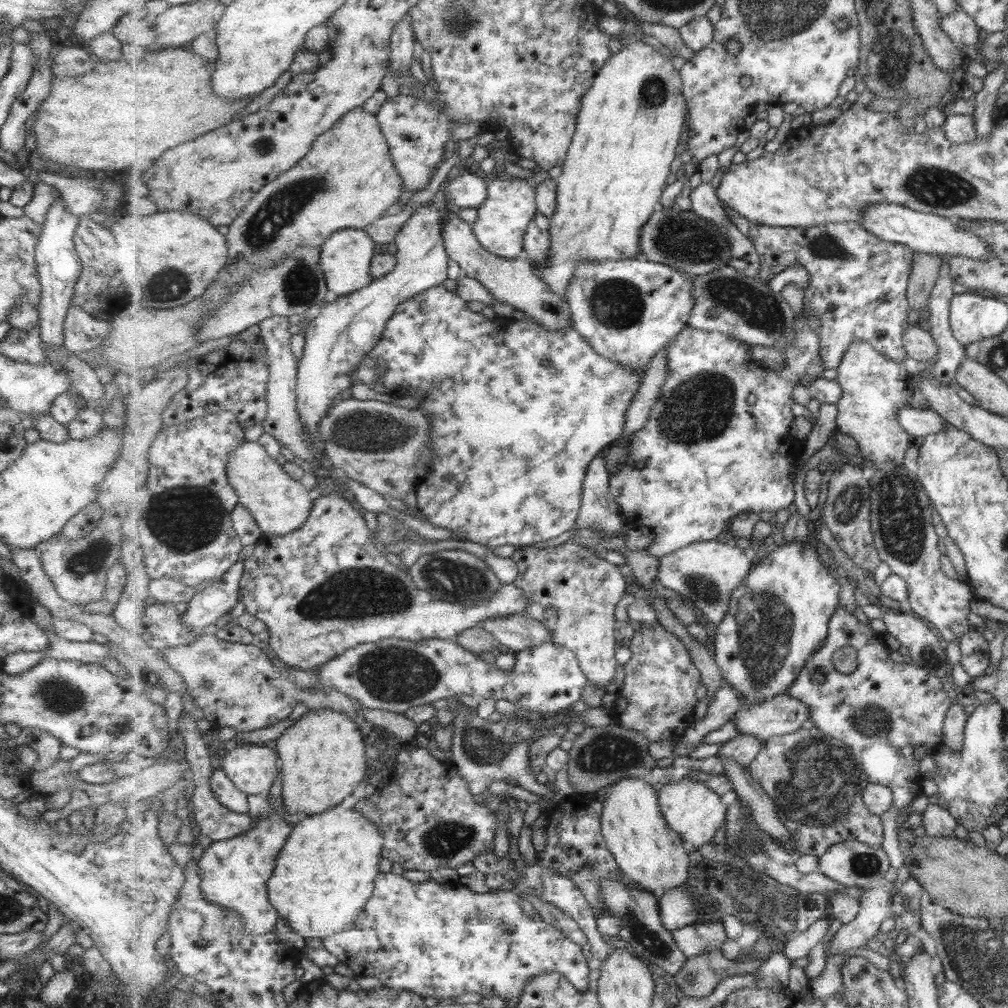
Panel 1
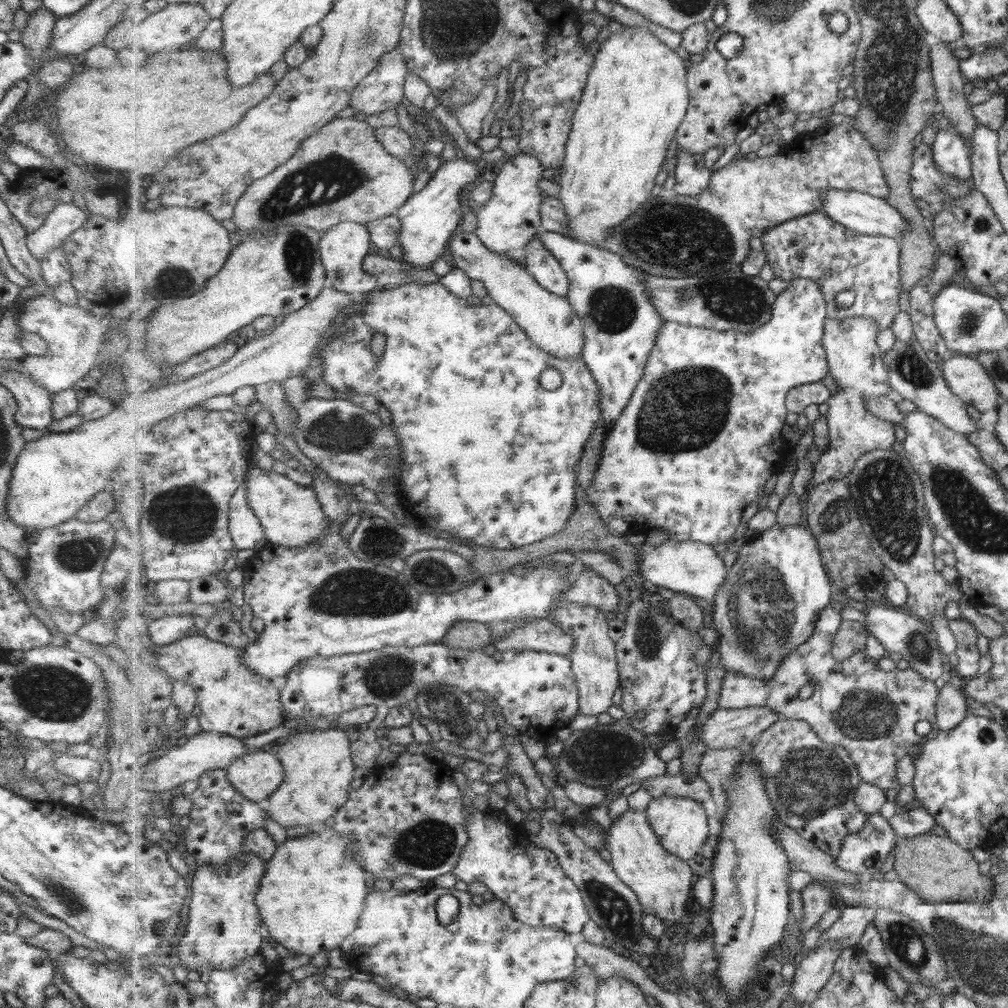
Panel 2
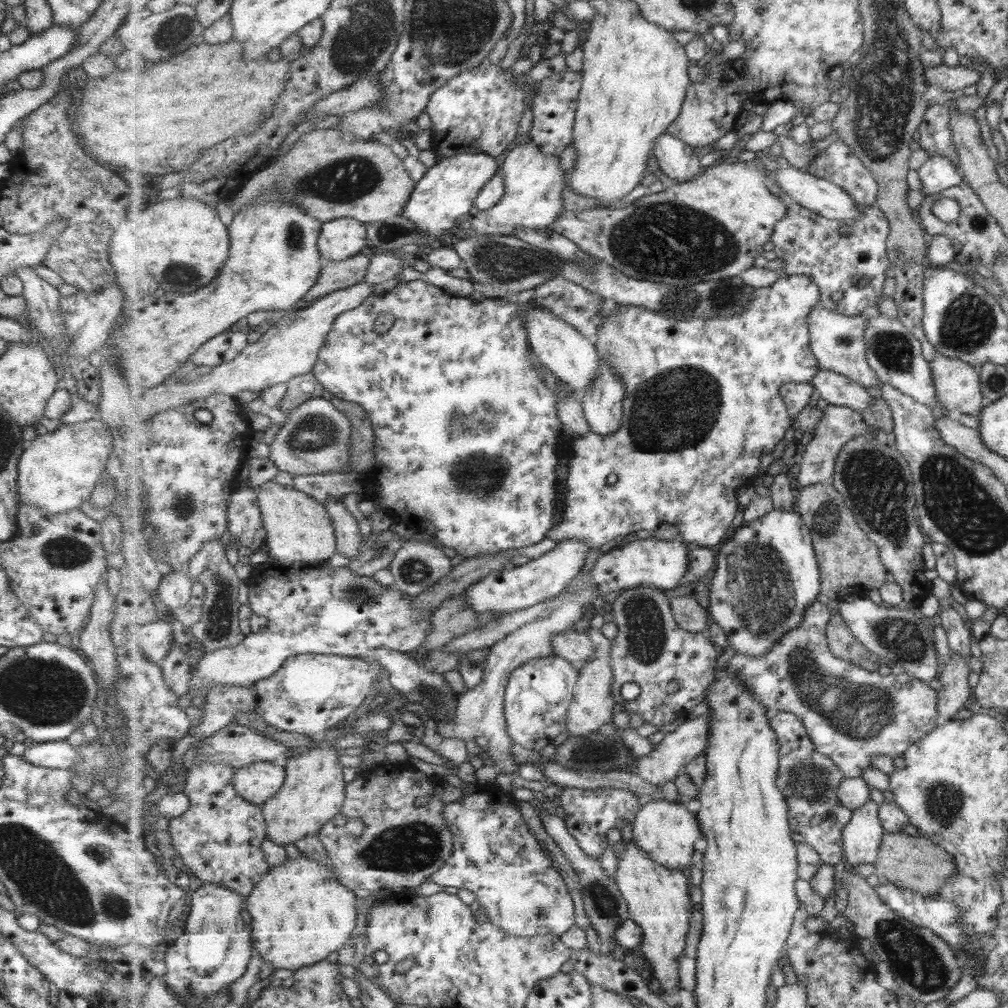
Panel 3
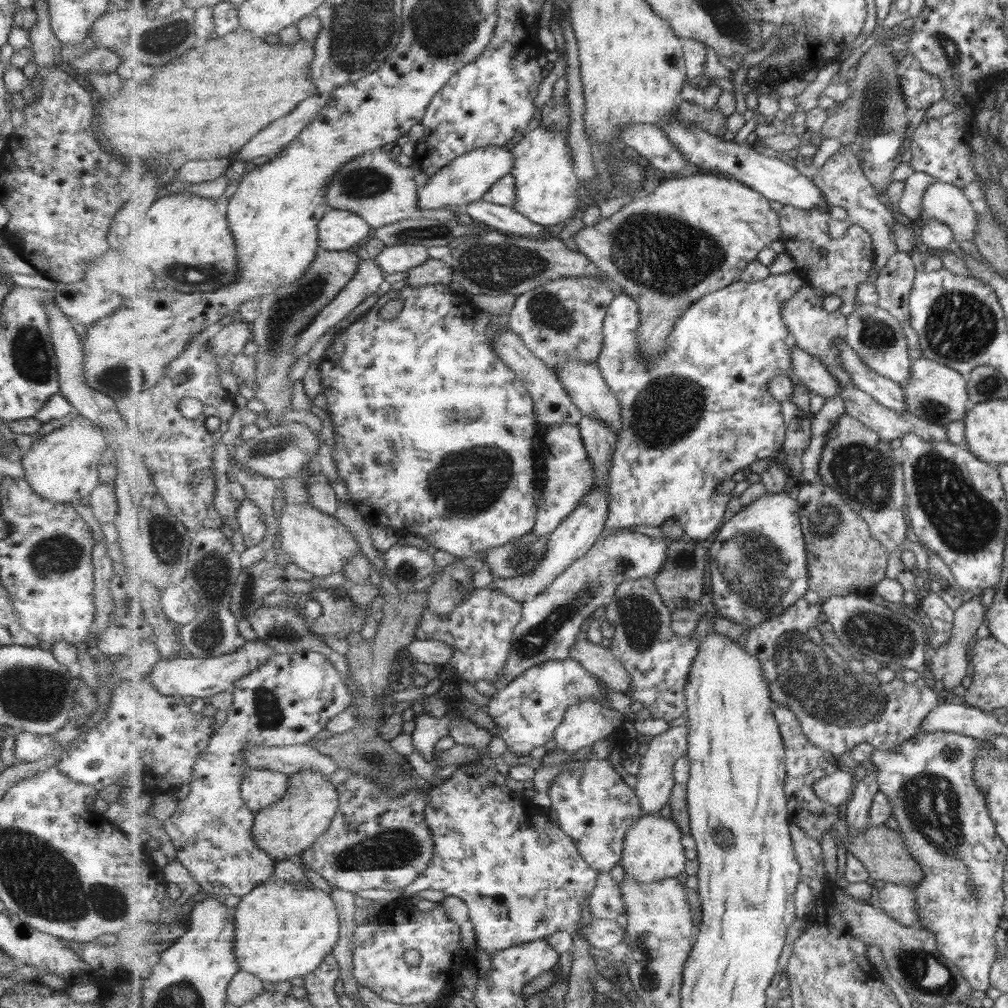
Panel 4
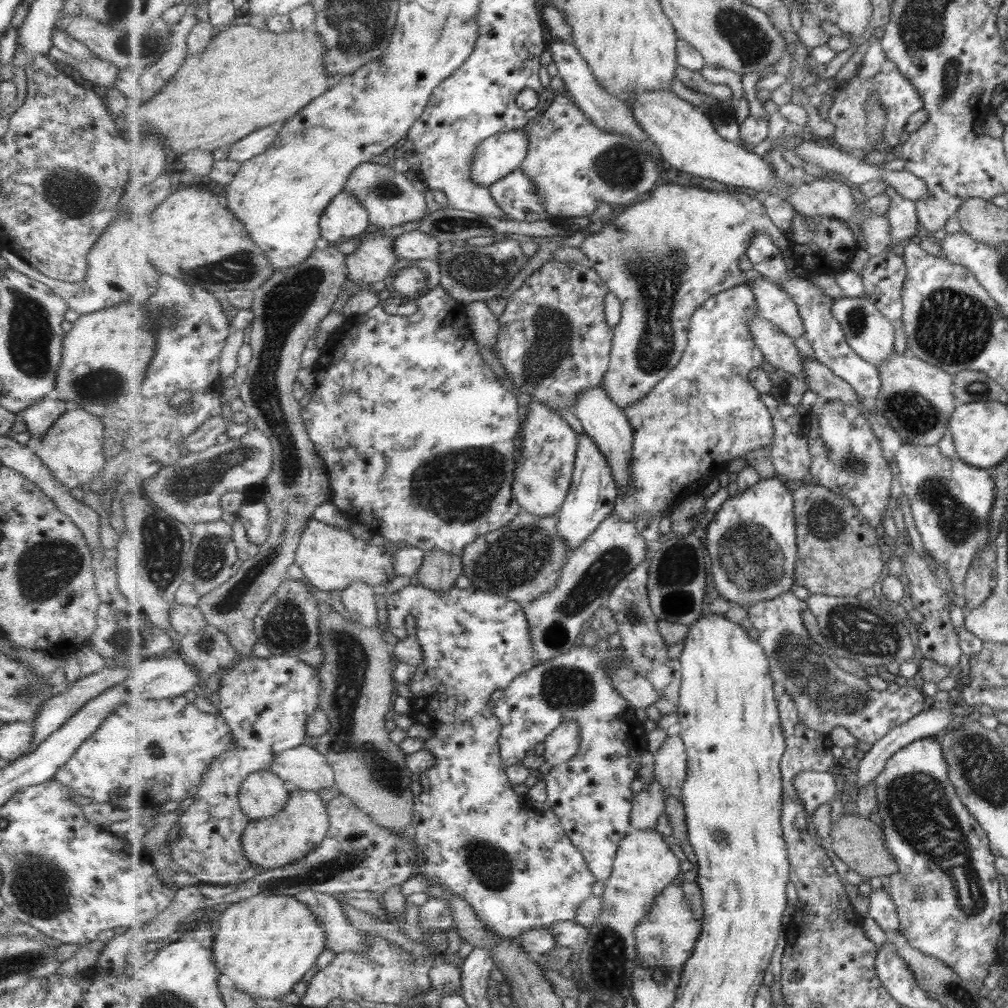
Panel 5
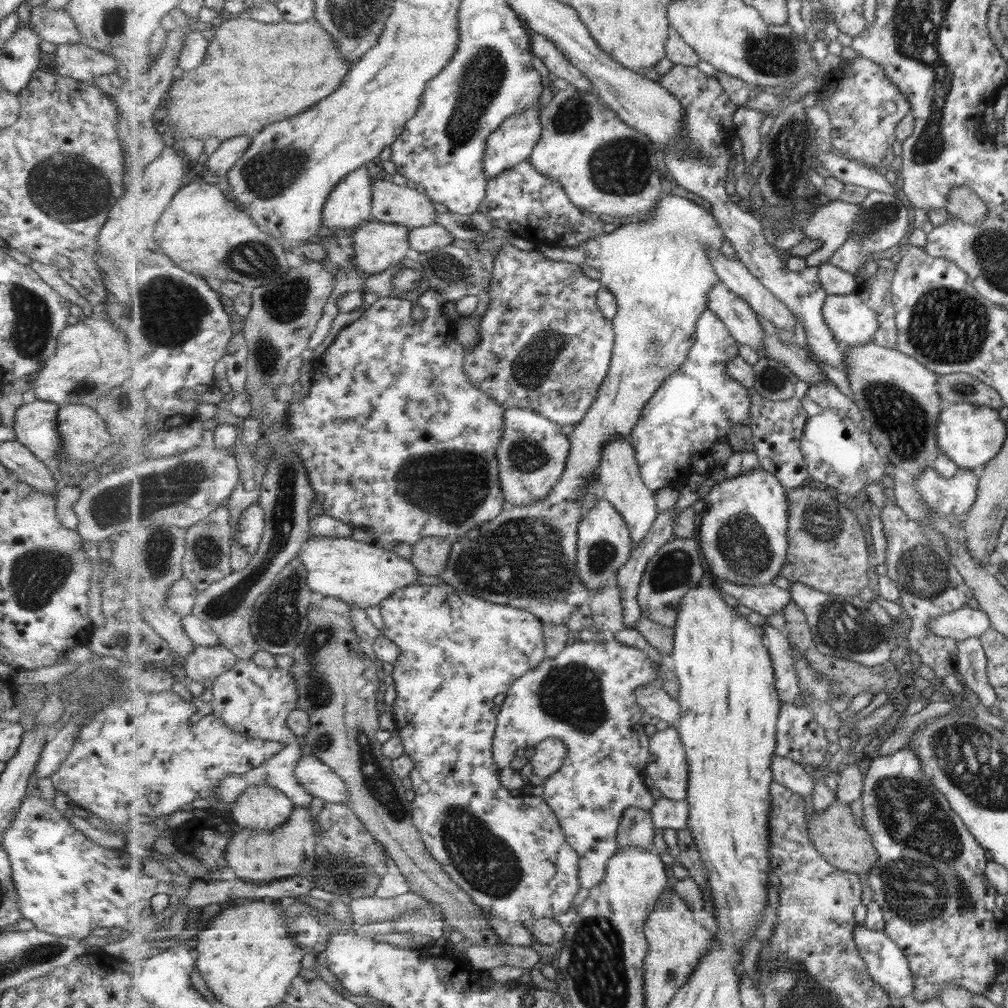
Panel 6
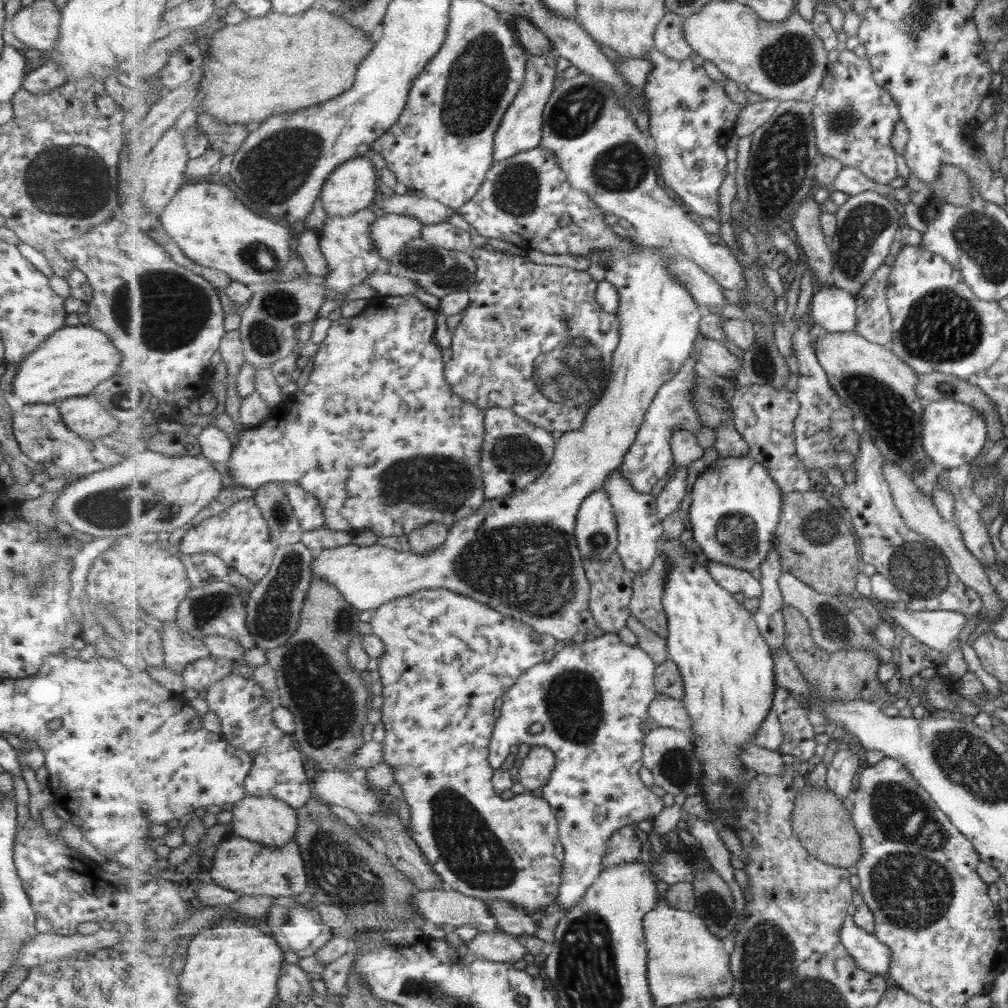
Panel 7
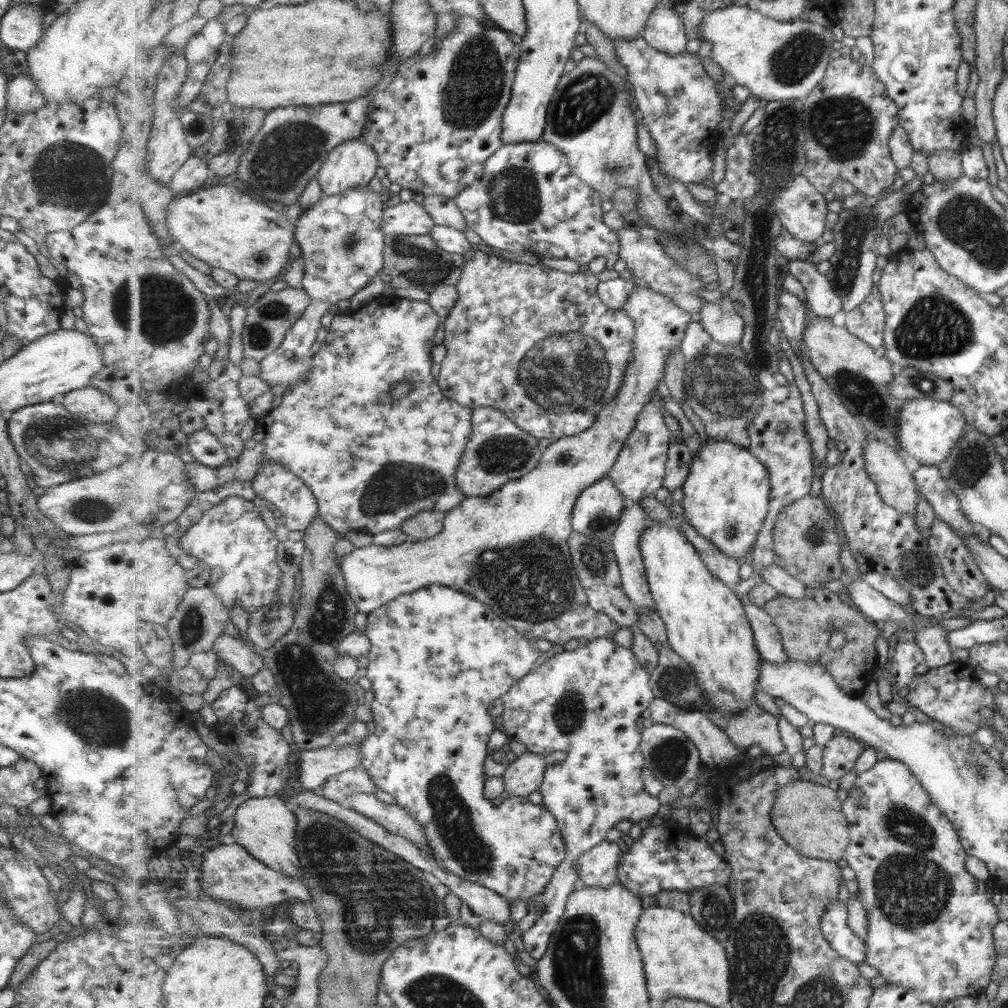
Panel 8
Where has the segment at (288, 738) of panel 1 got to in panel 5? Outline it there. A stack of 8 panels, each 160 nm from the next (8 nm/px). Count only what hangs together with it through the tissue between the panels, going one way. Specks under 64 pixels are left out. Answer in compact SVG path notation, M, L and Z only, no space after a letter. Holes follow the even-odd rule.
M296 788L279 814L271 818L251 820L242 838L243 849L247 853L247 859L263 871L281 868L301 861L309 853L313 853L324 841L329 829L328 807L320 792Z

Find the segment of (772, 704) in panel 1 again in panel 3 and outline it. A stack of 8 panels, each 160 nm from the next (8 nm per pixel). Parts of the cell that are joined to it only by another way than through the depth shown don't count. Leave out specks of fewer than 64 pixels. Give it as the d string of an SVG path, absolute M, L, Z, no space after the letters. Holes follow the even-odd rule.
M713 710L697 718L689 719L679 725L675 731L667 733L649 756L638 759L635 764L636 774L657 787L662 787L667 781L675 780L677 775L681 774L685 764L707 752L711 744L711 720L713 720Z

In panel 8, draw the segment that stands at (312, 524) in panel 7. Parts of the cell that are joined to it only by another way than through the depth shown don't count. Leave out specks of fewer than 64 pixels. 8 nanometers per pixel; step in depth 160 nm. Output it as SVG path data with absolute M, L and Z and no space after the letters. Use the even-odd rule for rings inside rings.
M265 463L252 480L257 496L272 502L285 517L287 527L292 531L306 531L313 520L320 515L320 503L313 491L293 471L276 463Z

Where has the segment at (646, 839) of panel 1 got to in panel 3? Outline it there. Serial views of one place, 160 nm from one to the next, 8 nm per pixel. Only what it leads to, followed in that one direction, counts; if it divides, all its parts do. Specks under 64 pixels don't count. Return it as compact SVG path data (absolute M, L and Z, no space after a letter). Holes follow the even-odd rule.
M632 837L618 853L619 863L616 883L628 902L630 918L643 929L643 942L635 950L644 954L650 962L652 973L661 985L662 994L671 994L683 989L679 960L686 956L687 932L691 924L691 896L689 877L680 869L659 864L637 845Z

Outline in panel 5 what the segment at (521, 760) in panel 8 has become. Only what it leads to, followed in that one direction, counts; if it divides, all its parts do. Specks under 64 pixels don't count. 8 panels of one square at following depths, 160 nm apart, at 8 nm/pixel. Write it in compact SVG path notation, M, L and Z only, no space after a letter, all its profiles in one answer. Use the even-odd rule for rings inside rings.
M577 719L563 723L546 740L544 759L553 766L574 758L581 748L581 725Z

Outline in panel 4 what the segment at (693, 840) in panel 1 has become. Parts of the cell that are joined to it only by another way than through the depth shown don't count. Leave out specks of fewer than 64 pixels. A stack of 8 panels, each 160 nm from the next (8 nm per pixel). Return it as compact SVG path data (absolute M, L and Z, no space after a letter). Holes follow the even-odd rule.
M645 814L628 830L625 839L624 858L622 860L622 868L624 869L624 877L621 883L626 878L634 878L641 882L657 882L658 880L664 880L664 878L671 878L681 874L687 866L687 856L685 856L685 846L681 841L681 836L684 834L681 832L680 826L670 817L661 817L658 814Z

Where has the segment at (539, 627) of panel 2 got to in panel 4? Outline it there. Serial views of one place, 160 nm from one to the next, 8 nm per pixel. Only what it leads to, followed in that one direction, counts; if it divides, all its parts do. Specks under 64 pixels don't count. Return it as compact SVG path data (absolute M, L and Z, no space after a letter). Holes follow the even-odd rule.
M587 639L576 641L571 657L576 658L592 675L602 679L612 690L625 693L632 688L632 674L613 651Z

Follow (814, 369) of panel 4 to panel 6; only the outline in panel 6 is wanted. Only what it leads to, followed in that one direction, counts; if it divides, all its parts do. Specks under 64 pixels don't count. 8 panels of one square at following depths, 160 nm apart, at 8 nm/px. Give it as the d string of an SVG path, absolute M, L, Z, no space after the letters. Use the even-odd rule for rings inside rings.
M722 282L712 288L709 292L708 309L723 320L740 344L748 345L766 358L764 346L761 346L765 330L761 328L753 307Z

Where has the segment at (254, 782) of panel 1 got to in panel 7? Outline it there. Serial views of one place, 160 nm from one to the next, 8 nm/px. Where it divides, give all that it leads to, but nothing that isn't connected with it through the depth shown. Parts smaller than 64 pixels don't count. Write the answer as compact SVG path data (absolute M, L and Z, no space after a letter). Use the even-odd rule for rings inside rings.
M246 795L243 800L236 802L233 806L232 814L231 834L248 838L251 842L258 842L265 847L273 847L273 849L285 849L285 845L289 845L294 840L300 828L300 819L296 809L275 796Z

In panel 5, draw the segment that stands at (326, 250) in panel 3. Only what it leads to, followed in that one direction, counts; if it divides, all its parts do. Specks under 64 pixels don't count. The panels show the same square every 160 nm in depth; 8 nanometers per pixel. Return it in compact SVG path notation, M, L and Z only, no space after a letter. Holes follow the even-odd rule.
M347 191L333 198L320 220L321 236L331 245L363 236L371 225L365 205ZM416 229L412 232L405 232L393 240L395 256L398 260L411 262L413 260L425 260L433 258L439 253L439 240L431 238L425 232L419 232Z

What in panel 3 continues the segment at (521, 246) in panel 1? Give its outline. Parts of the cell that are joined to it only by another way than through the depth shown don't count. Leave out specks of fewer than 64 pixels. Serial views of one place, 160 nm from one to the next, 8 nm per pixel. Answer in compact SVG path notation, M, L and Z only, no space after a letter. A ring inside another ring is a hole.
M533 141L516 146L501 158L506 193L489 210L481 210L469 222L475 232L485 236L515 236L520 228L543 230L551 227L564 212L565 174L557 155L545 154Z

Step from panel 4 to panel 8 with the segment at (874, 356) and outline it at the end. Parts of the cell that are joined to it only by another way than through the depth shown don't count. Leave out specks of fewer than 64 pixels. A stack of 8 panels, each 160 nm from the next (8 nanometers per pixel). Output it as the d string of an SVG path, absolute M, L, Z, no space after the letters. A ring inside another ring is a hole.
M791 261L784 264L785 268L789 272L789 276L792 279L797 280L800 286L803 287L803 293L807 296L805 304L808 308L814 312L815 315L821 315L825 318L833 318L833 315L837 312L843 311L843 301L841 301L841 296L837 295L836 287L826 274L821 274L817 272L816 264L811 264L807 261Z

